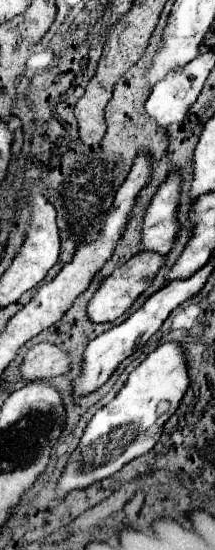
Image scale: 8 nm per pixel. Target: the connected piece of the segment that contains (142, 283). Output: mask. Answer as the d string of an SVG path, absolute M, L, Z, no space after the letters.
M139 253L139 255L131 257L127 263L119 265L111 275L107 275L101 281L99 289L87 303L87 309L85 309L87 319L91 323L105 323L105 321L115 321L117 317L121 317L133 305L133 301L147 289L147 285L151 283L151 279L155 277L155 273L161 265L163 265L163 257L153 255L153 253Z

